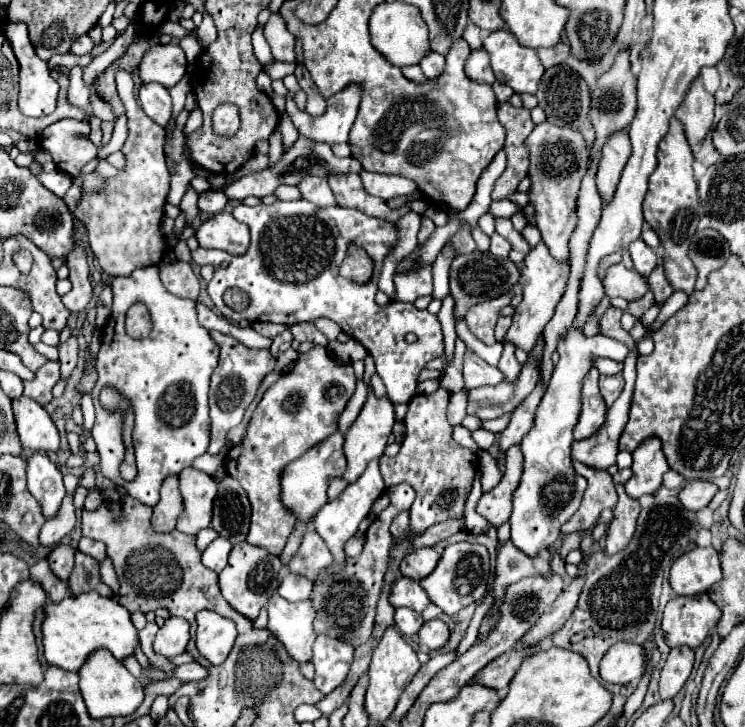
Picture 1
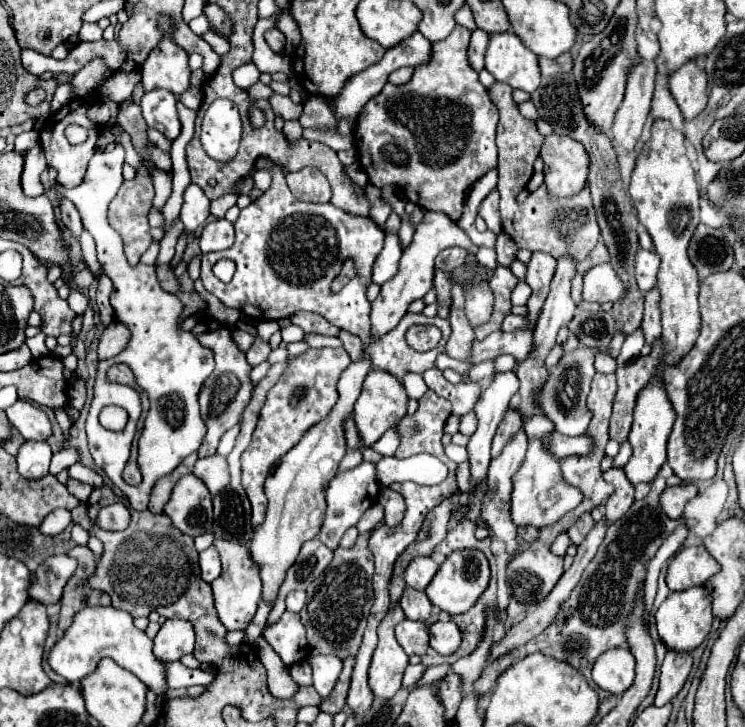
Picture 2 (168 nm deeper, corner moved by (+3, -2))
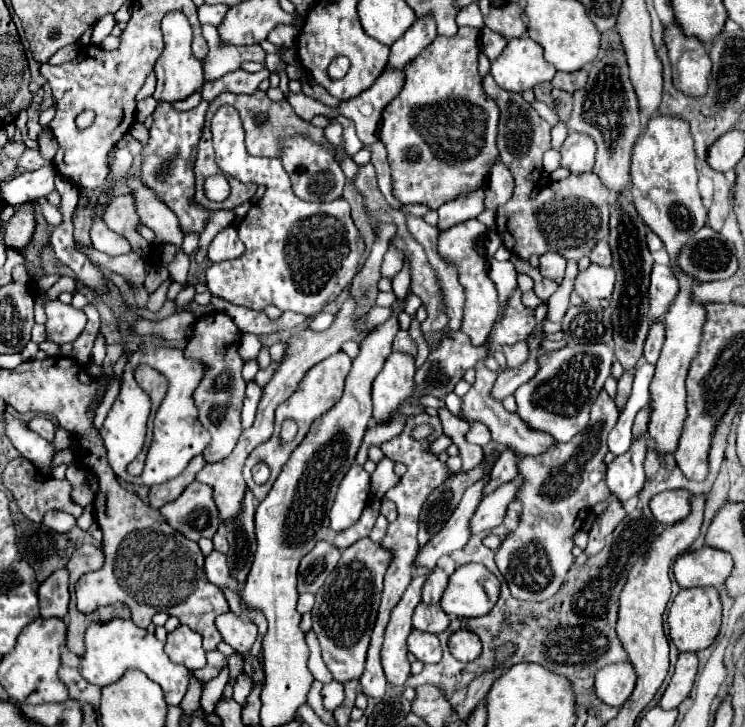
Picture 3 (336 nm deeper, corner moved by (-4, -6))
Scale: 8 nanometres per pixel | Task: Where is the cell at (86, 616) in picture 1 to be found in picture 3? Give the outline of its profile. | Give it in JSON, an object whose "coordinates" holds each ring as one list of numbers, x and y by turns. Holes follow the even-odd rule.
{"coordinates":[[112,619,102,625,92,625,86,631,86,653,80,659,80,673,86,681,106,687,116,683,128,669,138,669,146,673,152,681,156,681,164,689,164,697,168,705,178,705,186,695,190,683,190,671,184,665,176,665,164,653,164,643,160,643,154,633,140,629,134,621]]}

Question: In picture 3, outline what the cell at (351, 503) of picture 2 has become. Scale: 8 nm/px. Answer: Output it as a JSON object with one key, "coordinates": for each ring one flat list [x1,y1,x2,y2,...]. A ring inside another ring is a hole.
{"coordinates":[[354,463,340,483,334,505,330,509,332,531,342,531,358,521,362,509,370,501,370,475]]}

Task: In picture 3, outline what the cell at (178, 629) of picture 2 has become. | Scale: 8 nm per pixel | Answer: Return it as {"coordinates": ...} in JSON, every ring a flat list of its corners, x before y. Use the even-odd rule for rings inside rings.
{"coordinates":[[180,625,166,639,166,655,190,671,196,671,206,665,206,653,202,649,202,639,188,625]]}

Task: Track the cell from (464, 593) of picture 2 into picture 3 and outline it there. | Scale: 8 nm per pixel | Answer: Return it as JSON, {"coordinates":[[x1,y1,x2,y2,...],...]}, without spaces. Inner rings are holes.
{"coordinates":[[462,565,450,577,442,595,442,609,450,617,482,617,492,611,500,595,500,581,484,565]]}

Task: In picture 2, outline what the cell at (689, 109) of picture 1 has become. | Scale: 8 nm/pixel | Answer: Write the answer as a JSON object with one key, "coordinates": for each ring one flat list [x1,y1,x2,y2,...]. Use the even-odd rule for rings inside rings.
{"coordinates":[[695,61,687,63,685,67,679,67,669,77,669,91,679,105,683,119,695,119,705,109,709,97,709,83,705,71,701,71]]}

